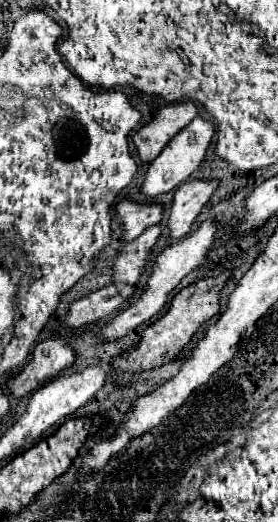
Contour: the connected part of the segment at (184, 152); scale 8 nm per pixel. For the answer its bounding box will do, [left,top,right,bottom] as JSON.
[142,117,214,197]

